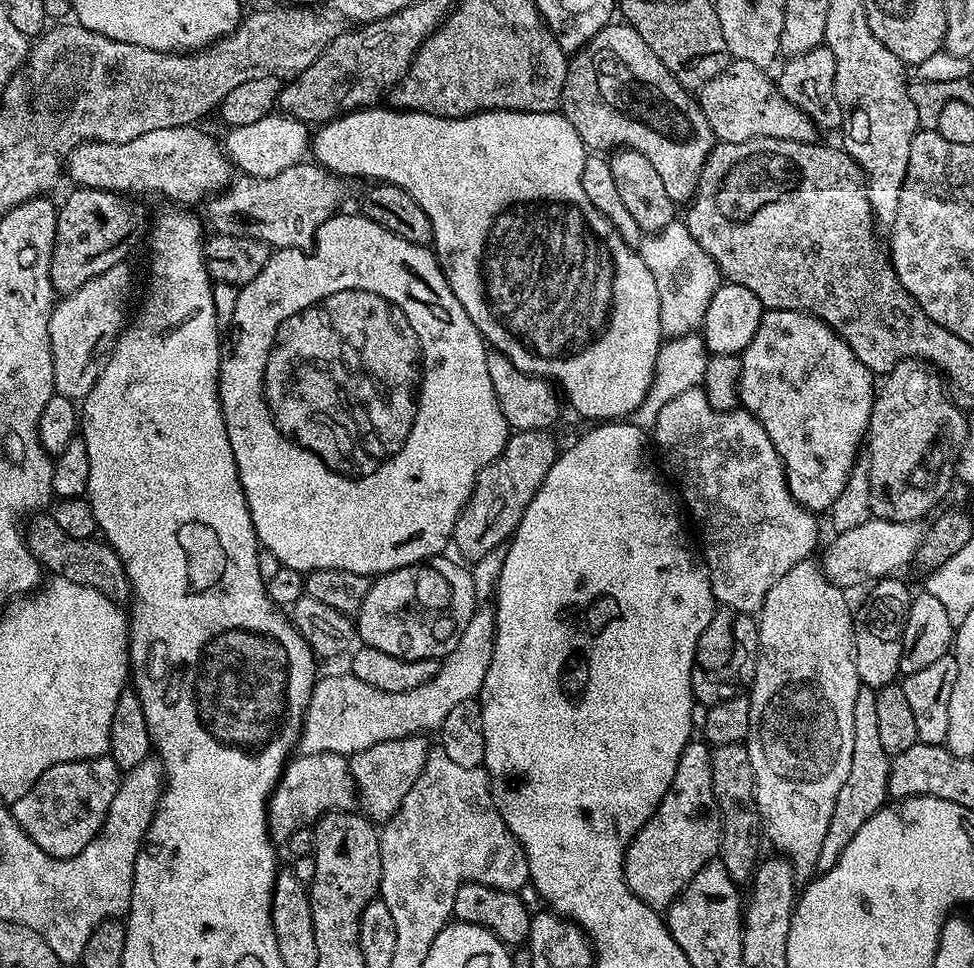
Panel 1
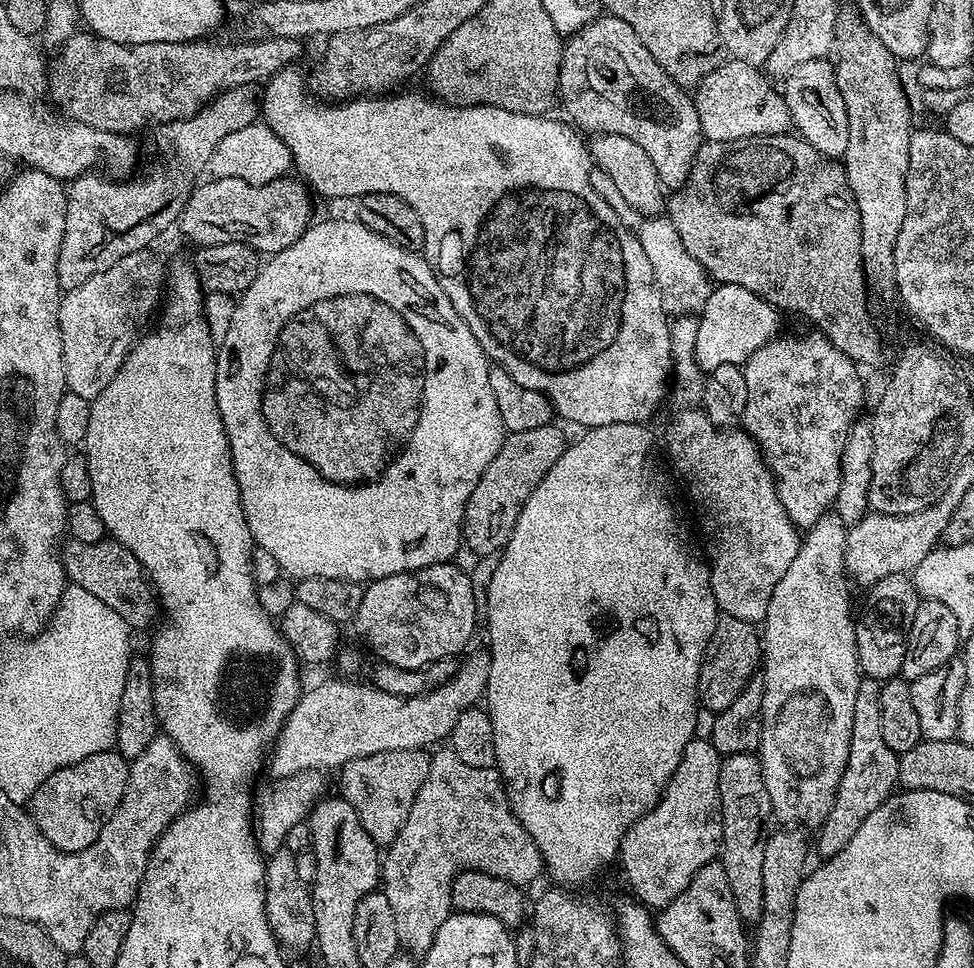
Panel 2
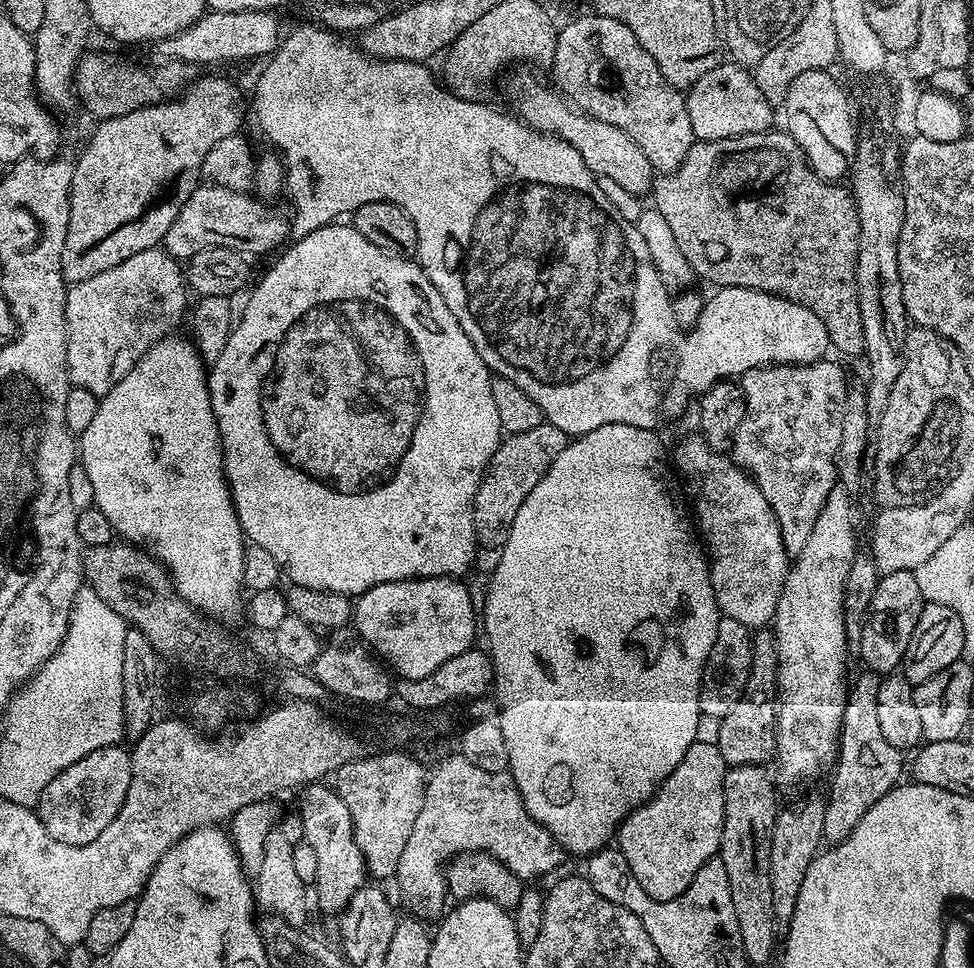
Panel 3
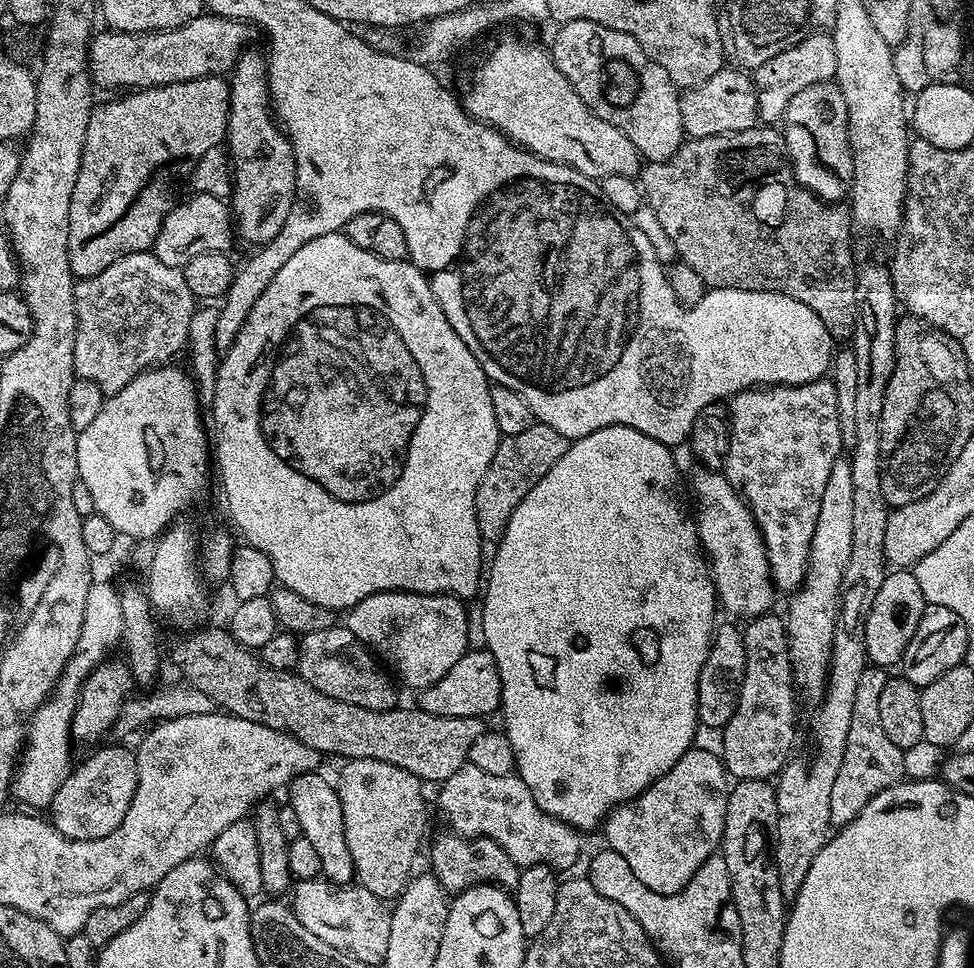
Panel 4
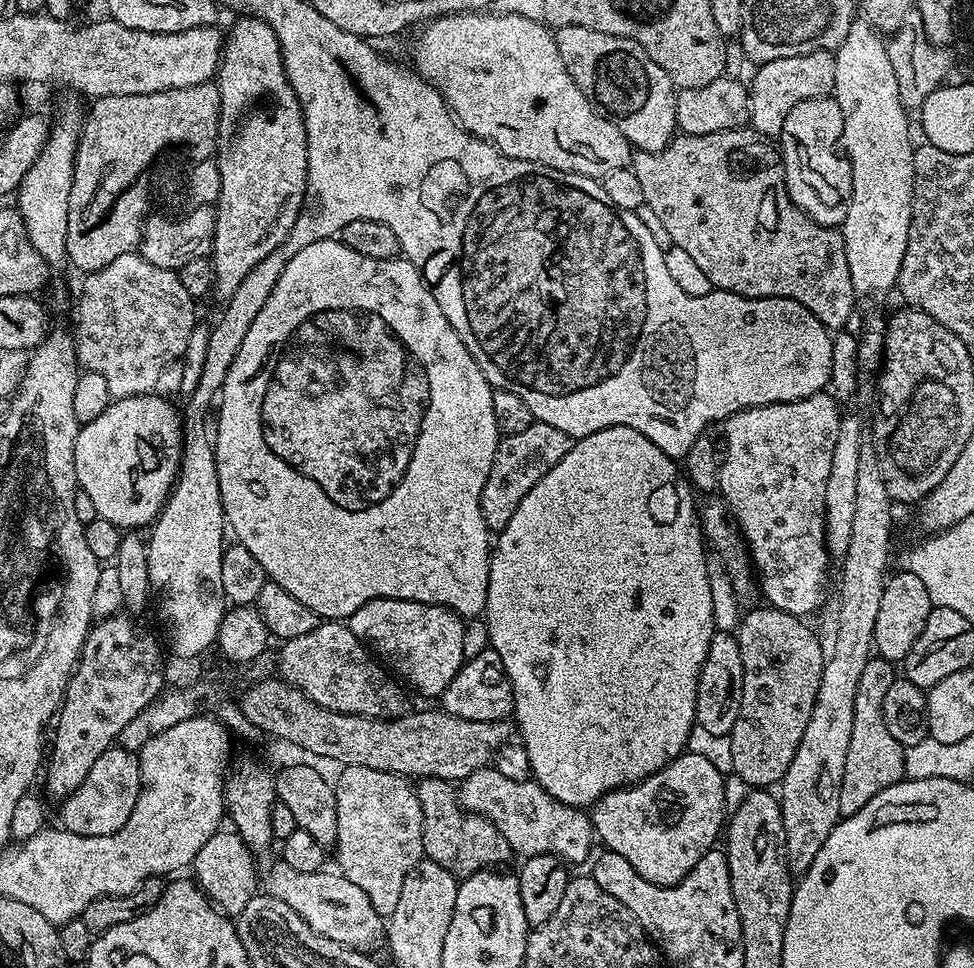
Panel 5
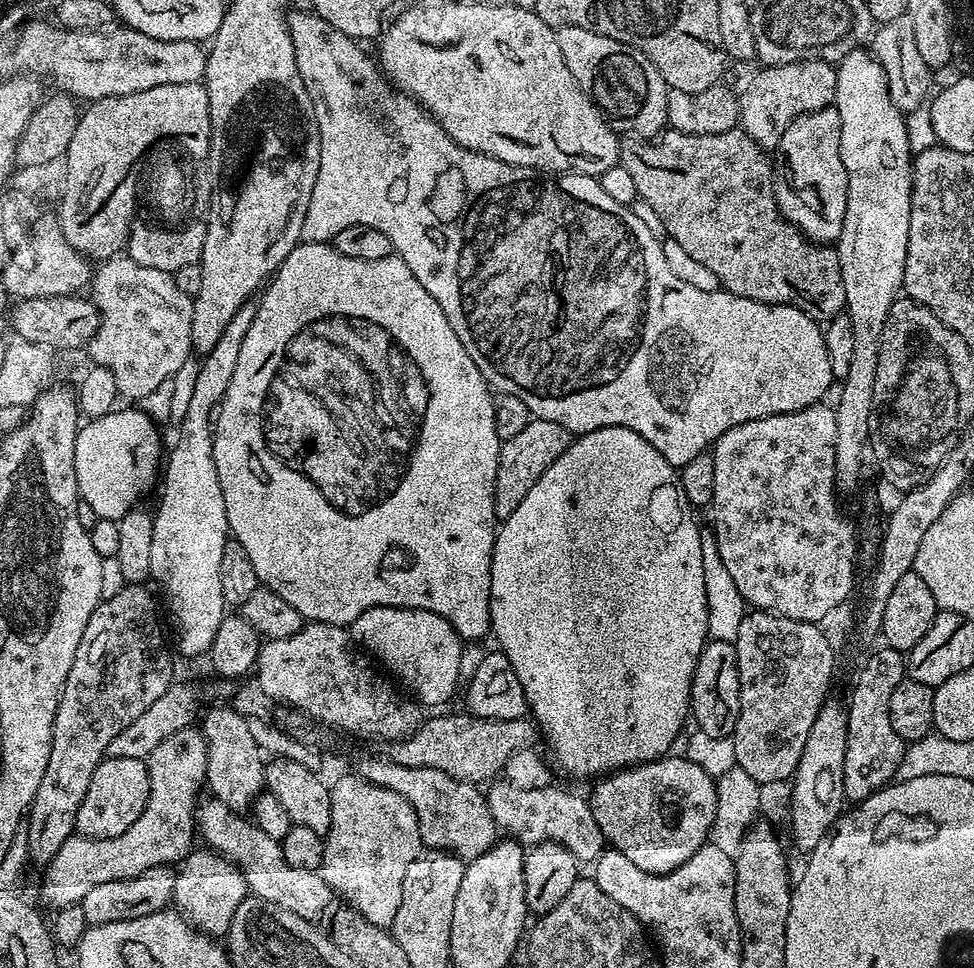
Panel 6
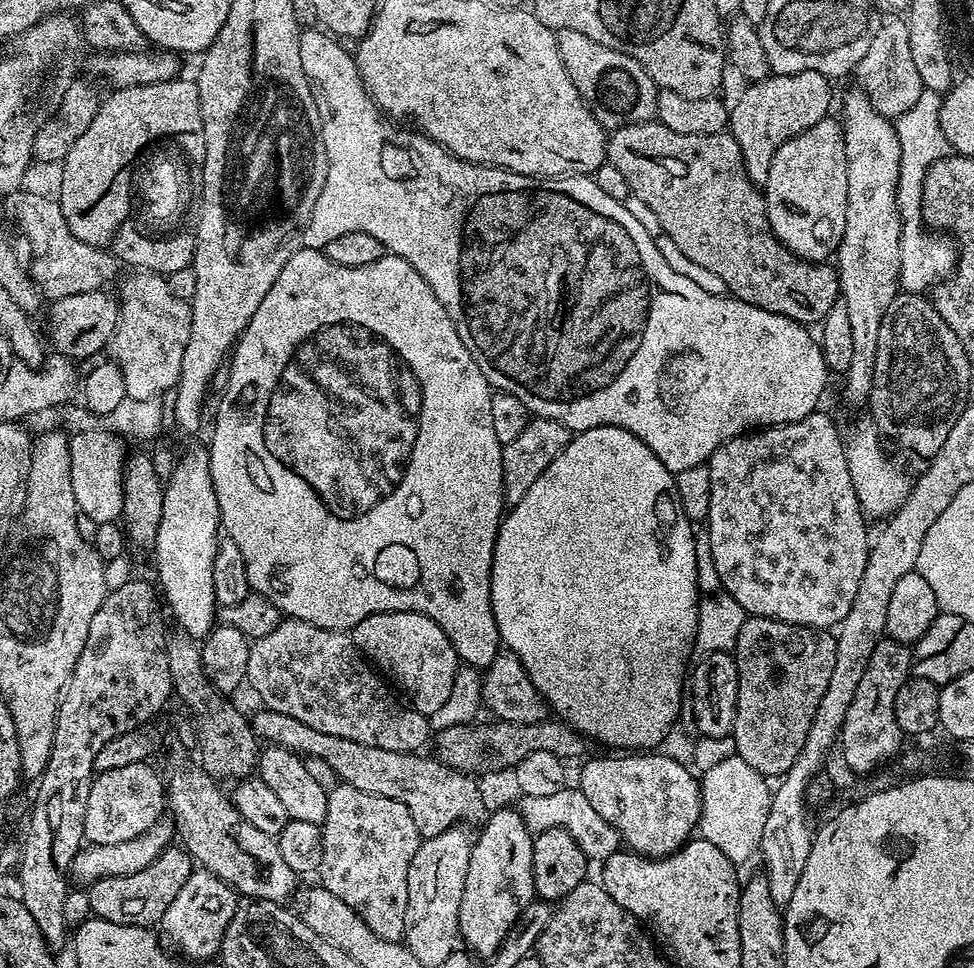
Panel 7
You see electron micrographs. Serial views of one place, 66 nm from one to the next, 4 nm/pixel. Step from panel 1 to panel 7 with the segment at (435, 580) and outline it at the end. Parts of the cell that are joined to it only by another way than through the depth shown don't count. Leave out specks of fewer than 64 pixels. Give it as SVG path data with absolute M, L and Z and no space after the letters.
M417 612L370 614L370 618L362 618L358 626L350 629L350 635L357 650L403 693L411 707L426 717L442 709L454 685L458 657L434 618Z

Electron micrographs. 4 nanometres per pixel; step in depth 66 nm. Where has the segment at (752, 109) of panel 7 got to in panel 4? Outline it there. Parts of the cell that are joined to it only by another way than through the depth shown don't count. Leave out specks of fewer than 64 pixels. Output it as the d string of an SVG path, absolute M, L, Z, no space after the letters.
M819 31L805 36L793 48L782 50L782 54L774 54L770 62L762 62L762 66L754 70L759 119L765 125L775 125L783 117L786 106L790 106L790 98L794 98L798 90L806 90L806 86L815 84L827 84L835 75L836 55L831 35Z

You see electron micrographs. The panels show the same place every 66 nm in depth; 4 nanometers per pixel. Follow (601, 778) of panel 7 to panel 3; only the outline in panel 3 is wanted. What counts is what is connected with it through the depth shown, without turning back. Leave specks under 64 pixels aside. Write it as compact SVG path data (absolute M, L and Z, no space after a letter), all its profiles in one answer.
M695 740L655 794L620 823L618 847L634 870L639 888L650 898L678 898L704 863L719 853L724 829L724 779L729 767L716 744Z

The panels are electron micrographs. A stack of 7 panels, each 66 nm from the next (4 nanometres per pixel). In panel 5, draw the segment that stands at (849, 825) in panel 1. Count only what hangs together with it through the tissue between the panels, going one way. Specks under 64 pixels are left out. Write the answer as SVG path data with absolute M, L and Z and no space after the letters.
M873 658L866 662L866 667L862 669L862 678L858 681L858 694L854 697L854 731L850 733L850 750L846 750L846 770L842 770L842 786L838 794L838 806L841 817L850 814L858 814L870 798L882 794L890 786L894 786L900 780L905 779L904 775L904 750L898 742L898 738L890 735L890 730L886 726L886 718L882 714L882 702L886 702L886 690L894 686L898 679L898 668L893 661Z

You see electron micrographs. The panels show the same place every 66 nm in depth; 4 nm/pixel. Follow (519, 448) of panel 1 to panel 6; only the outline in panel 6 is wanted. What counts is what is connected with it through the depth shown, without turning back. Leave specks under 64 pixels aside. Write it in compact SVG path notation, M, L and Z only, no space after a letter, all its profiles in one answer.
M533 418L519 434L514 434L514 438L503 441L500 445L500 457L498 458L498 474L494 482L494 510L497 521L507 520L514 510L530 494L530 489L534 487L534 482L550 470L552 463L572 445L573 433L566 430L566 426L558 426L558 422L550 422Z

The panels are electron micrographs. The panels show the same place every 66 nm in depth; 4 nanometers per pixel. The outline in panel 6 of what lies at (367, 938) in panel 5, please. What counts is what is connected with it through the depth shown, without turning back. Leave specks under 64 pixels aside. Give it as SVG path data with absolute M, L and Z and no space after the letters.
M201 799L196 809L199 839L204 839L211 851L228 857L240 869L251 895L266 902L274 902L274 906L282 906L282 910L290 910L290 914L298 914L298 918L303 920L319 921L319 916L332 904L333 890L319 872L297 870L290 866L282 854L280 841L269 838L251 819L244 819L248 818L227 808L221 800Z

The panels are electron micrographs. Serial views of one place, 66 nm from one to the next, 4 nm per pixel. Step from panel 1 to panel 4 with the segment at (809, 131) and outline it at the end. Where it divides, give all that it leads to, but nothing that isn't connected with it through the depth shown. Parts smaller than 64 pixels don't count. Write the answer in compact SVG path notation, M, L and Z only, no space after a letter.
M720 68L718 74L706 78L706 82L687 89L681 95L682 126L691 139L721 136L727 132L741 132L757 127L760 111L753 77L747 71L736 68Z

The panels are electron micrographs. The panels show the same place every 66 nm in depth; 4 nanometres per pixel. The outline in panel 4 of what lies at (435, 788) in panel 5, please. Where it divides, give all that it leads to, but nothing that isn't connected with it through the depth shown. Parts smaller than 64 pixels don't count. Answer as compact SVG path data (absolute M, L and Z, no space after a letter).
M459 834L447 835L440 836L433 842L430 868L431 875L438 878L445 892L459 894L479 884L493 884L505 890L515 890L522 870L514 862L514 858L510 858L510 854L506 854L506 850L498 846L498 842L485 836L469 838Z

